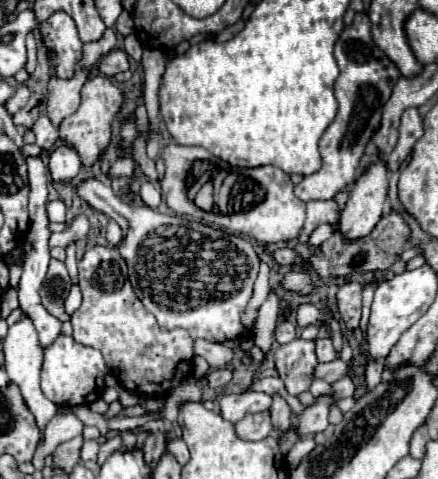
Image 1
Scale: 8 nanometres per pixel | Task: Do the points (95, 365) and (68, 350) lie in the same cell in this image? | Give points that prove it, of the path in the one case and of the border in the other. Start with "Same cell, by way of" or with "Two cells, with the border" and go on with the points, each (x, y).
Same cell, by way of (80, 363)

